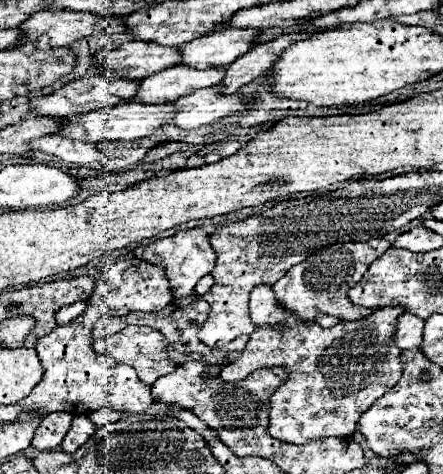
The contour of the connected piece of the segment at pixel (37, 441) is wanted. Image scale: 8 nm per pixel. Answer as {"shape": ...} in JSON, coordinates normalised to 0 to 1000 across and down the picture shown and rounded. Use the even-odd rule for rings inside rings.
{"shape":[[[115,869],[97,882],[93,899],[79,907],[70,941],[84,949],[120,949],[147,924],[165,878],[156,869]]]}

